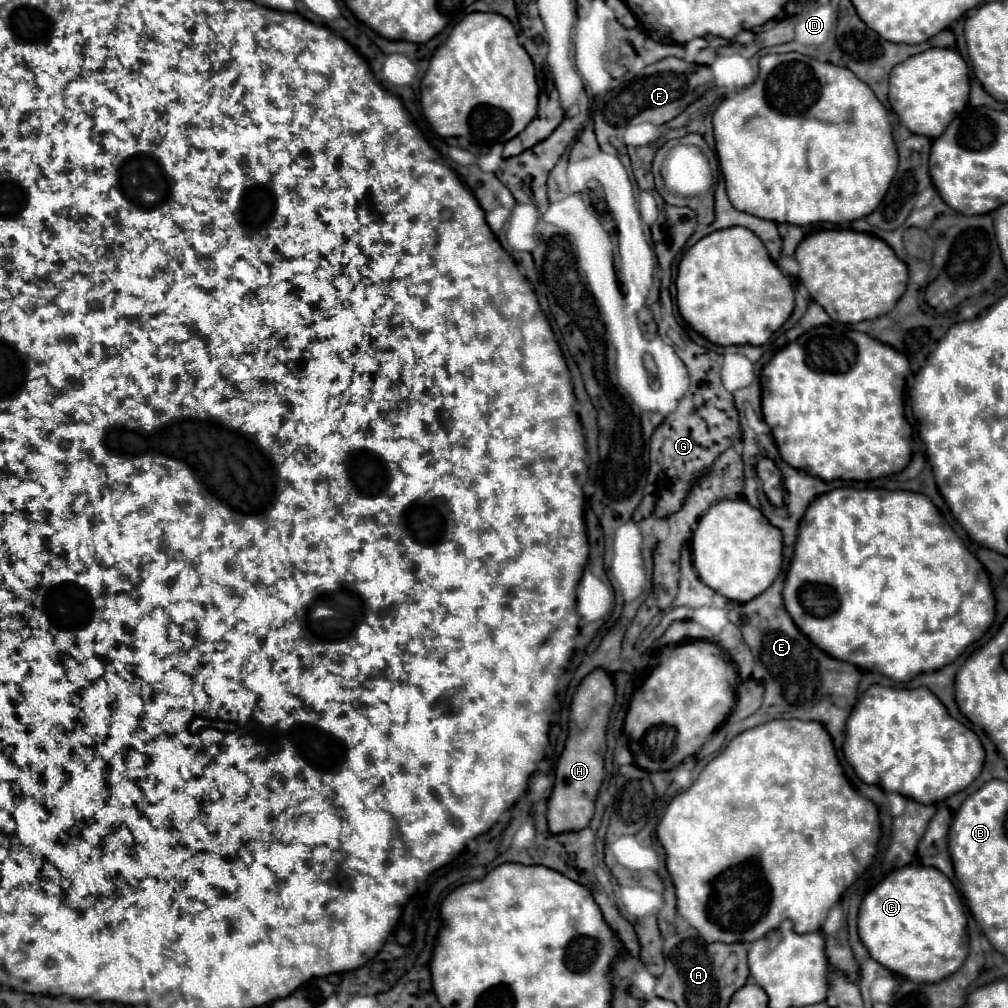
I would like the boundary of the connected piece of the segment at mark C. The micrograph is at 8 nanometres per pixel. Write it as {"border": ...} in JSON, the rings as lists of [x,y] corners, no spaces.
{"border":[[[909,864],[889,872],[865,894],[859,910],[859,936],[879,964],[913,982],[939,982],[951,976],[961,968],[969,950],[967,918],[959,892],[945,874],[923,864]]]}

